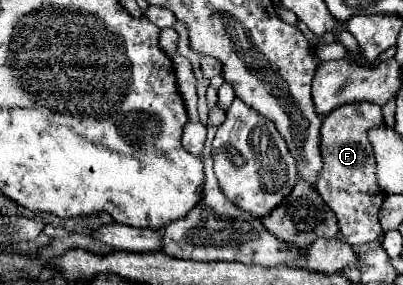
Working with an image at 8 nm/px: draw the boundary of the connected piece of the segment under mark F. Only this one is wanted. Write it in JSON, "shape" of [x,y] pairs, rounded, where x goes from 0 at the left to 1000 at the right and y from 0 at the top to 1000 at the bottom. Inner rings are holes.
{"shape":[[[878,354],[819,389],[794,446],[794,537],[804,558],[799,614],[789,614],[784,663],[809,719],[834,747],[844,818],[864,860],[903,860],[933,846],[953,811],[938,782],[938,733],[953,684],[928,621],[928,537],[908,460],[948,432],[943,375],[908,354]]]}

